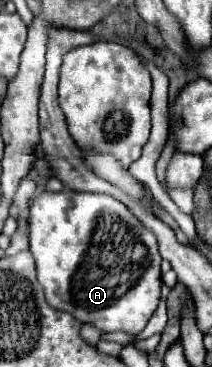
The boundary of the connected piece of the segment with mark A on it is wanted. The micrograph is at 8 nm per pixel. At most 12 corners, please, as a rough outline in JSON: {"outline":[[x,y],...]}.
{"outline":[[43,191],[29,249],[53,309],[139,335],[151,233],[107,193]]}

